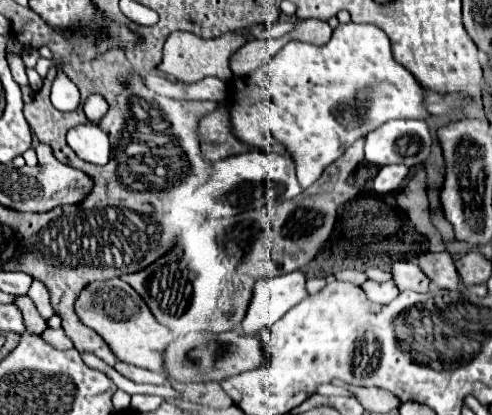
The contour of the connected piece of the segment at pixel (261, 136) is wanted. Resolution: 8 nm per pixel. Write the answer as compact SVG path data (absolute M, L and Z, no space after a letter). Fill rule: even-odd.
M341 23L333 31L327 45L315 47L291 41L281 49L265 67L253 75L233 77L229 83L229 99L233 101L231 117L235 135L255 147L265 147L265 133L269 131L275 141L283 143L297 163L297 177L303 189L319 179L323 169L345 153L345 149L391 119L427 119L429 111L423 105L425 89L413 73L393 61L389 37L371 23Z

